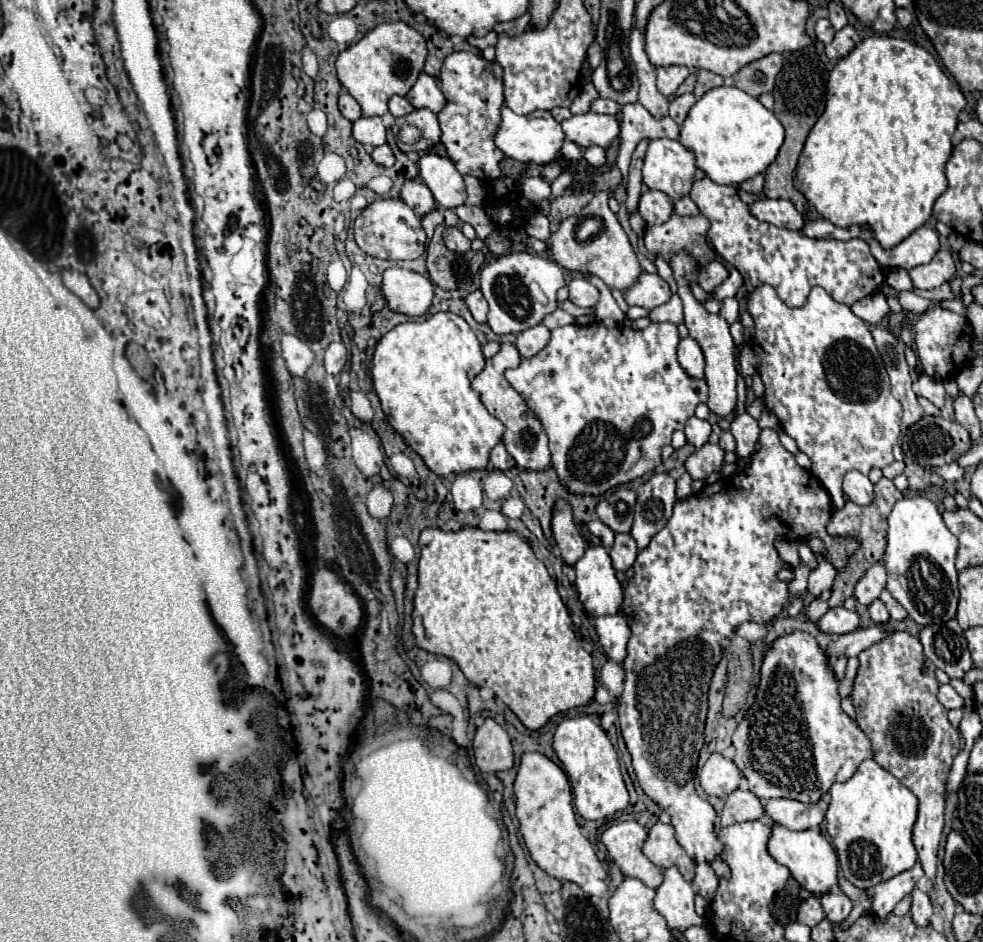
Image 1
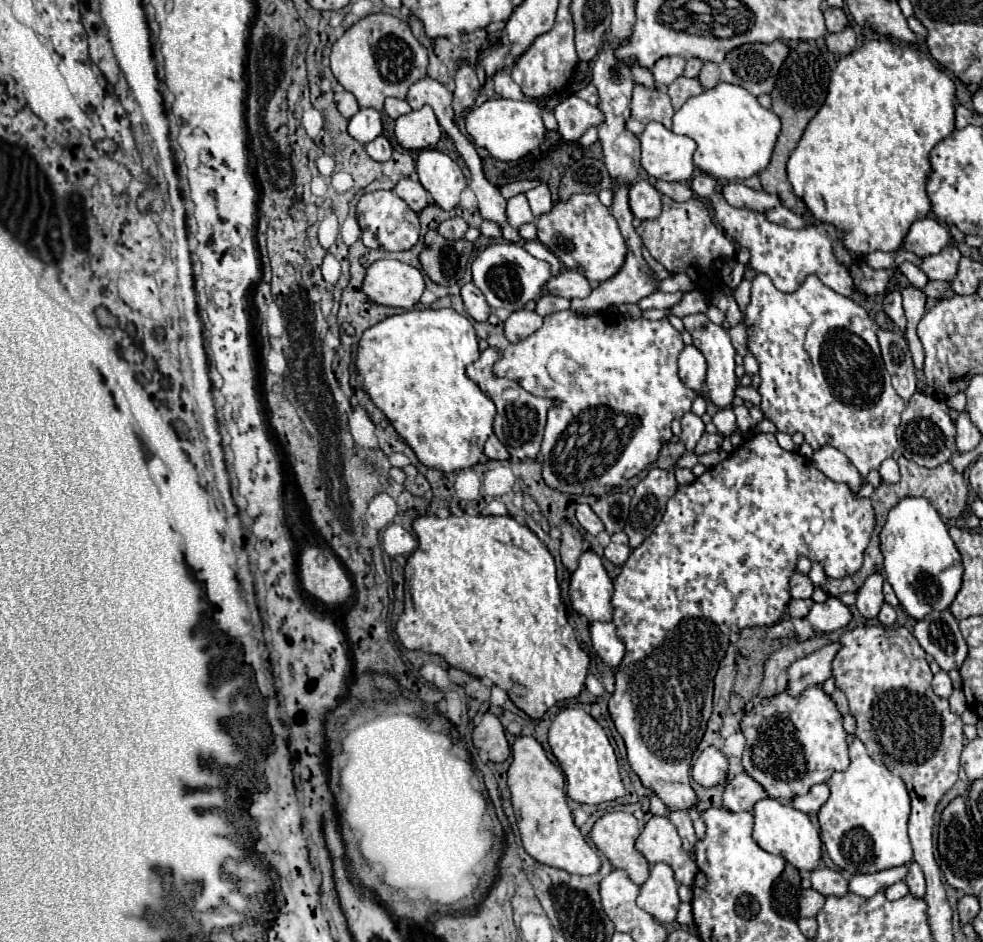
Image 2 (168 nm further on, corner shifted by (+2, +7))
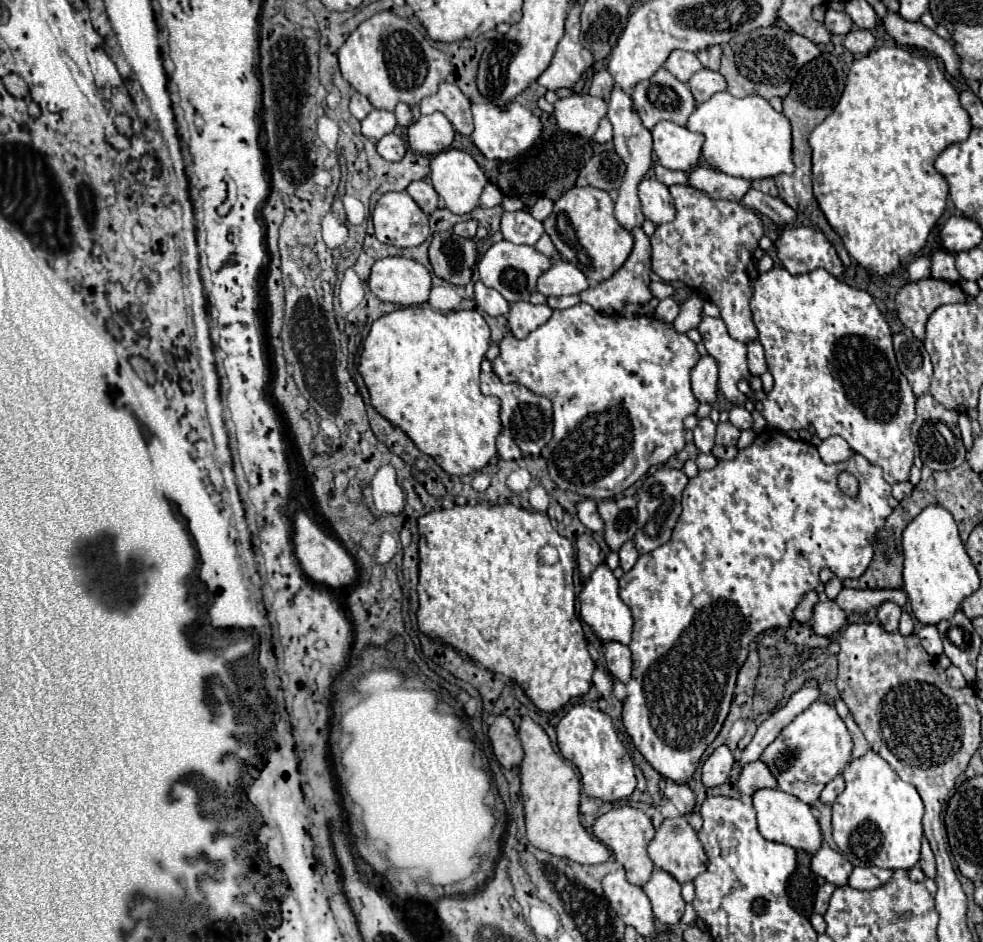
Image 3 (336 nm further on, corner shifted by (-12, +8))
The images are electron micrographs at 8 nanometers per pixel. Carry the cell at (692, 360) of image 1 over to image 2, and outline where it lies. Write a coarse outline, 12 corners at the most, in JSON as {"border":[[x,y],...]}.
{"border":[[694,346],[678,358],[678,376],[694,392],[702,390],[706,360]]}

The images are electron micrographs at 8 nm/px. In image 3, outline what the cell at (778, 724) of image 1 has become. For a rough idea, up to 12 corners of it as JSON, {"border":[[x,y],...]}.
{"border":[[816,699],[760,759],[814,805],[852,761],[836,707]]}

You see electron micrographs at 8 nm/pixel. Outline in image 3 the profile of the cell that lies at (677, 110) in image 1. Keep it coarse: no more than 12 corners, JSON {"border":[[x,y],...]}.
{"border":[[702,69],[688,81],[696,103],[726,89],[720,73]]}

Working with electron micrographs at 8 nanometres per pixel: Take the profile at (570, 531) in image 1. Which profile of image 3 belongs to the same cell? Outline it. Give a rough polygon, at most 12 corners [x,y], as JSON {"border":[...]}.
{"border":[[592,533],[576,541],[578,569],[588,579],[602,563],[600,547]]}

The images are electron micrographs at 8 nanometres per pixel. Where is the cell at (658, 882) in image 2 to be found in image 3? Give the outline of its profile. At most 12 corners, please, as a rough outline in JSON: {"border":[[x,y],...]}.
{"border":[[654,869],[642,887],[654,917],[674,925],[684,915],[680,883]]}

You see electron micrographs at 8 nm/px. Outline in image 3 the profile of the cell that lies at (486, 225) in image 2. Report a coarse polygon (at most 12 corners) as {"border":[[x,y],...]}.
{"border":[[528,211],[502,215],[510,243],[534,245],[544,227]]}

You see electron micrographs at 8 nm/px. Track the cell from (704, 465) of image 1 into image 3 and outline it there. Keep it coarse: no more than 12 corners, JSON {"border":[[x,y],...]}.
{"border":[[718,423],[716,445],[736,445],[740,431]]}

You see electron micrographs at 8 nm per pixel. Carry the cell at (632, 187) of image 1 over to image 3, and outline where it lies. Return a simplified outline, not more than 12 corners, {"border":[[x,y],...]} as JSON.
{"border":[[632,231],[634,249],[608,281],[580,293],[614,315],[626,303],[648,303],[650,237]]}

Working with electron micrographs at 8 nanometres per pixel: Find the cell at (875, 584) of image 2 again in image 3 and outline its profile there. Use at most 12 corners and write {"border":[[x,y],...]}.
{"border":[[892,601],[878,607],[878,619],[890,633],[898,631],[900,609]]}

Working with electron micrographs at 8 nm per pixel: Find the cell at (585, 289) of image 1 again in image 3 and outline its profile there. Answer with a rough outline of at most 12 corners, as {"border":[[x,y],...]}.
{"border":[[568,261],[554,263],[538,279],[546,297],[578,295],[590,287]]}

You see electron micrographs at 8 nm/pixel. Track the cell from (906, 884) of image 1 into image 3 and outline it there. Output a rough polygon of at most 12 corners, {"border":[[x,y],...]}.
{"border":[[854,867],[848,885],[870,891],[888,883],[894,871]]}

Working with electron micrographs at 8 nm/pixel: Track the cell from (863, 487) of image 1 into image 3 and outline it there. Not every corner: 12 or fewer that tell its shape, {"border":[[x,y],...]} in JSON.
{"border":[[828,437],[818,453],[824,463],[842,463],[854,451],[842,437]]}

